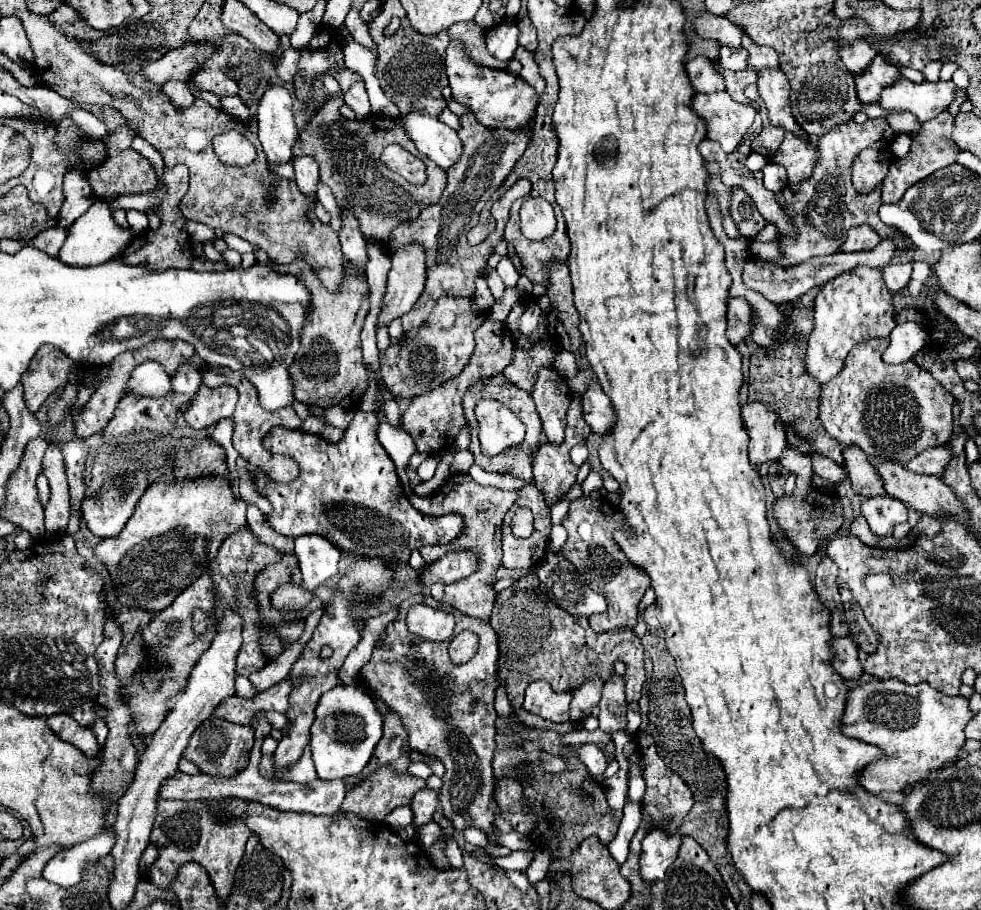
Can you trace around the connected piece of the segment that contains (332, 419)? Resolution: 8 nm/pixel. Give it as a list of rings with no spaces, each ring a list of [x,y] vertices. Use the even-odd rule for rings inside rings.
[[[308,405],[308,411],[318,417],[322,417],[328,425],[334,425],[334,427],[340,427],[340,429],[348,429],[352,417],[354,417],[354,411],[352,409],[342,409],[338,405],[330,407],[330,409],[322,409],[318,405]]]

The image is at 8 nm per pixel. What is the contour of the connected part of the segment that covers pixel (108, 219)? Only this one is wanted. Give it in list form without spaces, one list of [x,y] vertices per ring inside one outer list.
[[[100,201],[100,203],[94,203],[70,229],[68,229],[68,237],[66,237],[66,243],[62,245],[60,249],[60,255],[58,259],[66,265],[72,265],[72,267],[92,267],[92,265],[102,265],[106,261],[112,261],[112,259],[118,259],[124,249],[130,245],[134,237],[134,231],[132,229],[124,229],[120,225],[114,223],[112,219],[112,213],[108,209],[108,203]]]

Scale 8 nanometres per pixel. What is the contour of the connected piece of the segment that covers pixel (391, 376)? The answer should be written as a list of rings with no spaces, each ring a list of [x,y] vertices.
[[[442,297],[436,303],[426,327],[408,331],[402,345],[390,345],[380,355],[382,379],[386,381],[390,393],[412,399],[456,377],[468,363],[474,351],[474,331],[486,317],[488,313],[474,305],[474,301],[468,297]]]

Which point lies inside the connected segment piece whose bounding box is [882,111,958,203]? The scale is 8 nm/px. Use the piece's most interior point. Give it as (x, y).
(933, 149)

